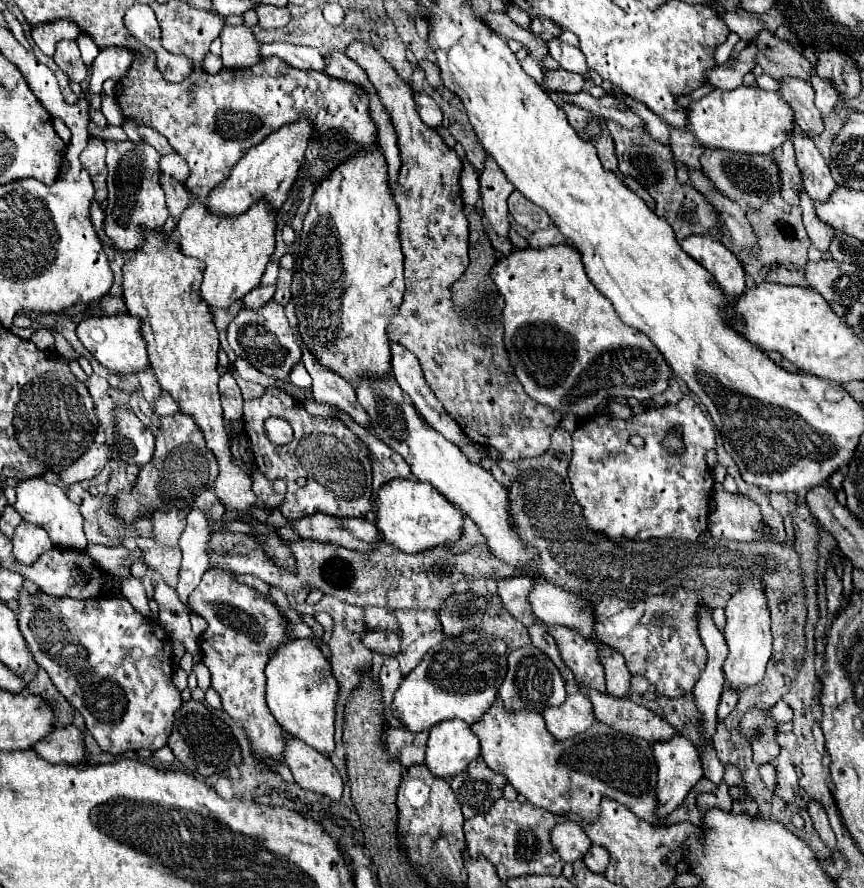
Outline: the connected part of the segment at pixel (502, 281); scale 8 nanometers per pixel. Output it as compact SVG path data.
M557 244L547 248L515 250L507 258L501 258L491 270L491 278L497 284L499 294L505 298L503 328L505 348L525 392L561 414L577 414L585 418L595 414L597 406L609 398L653 398L667 390L673 376L667 360L655 348L653 342L641 332L621 322L613 304L593 286L581 264L581 254L571 244Z

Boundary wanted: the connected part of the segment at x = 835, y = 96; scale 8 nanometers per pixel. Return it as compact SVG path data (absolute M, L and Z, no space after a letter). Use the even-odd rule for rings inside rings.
M813 74L811 84L815 88L815 106L819 108L819 112L825 116L829 112L833 112L833 108L839 104L839 90L833 86L833 82L819 78L817 74Z

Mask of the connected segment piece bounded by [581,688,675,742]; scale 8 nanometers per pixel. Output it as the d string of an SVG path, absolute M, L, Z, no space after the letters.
M581 688L581 692L587 694L593 702L597 720L617 732L633 734L651 742L669 740L675 734L675 728L671 728L669 722L629 698L615 698L611 694L601 694L597 690L587 688Z

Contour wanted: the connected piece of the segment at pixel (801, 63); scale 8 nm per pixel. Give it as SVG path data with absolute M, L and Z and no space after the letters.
M763 30L753 40L759 46L757 64L763 68L763 72L775 80L793 76L801 80L809 80L813 74L813 64L799 54L789 42L777 38L775 34Z

